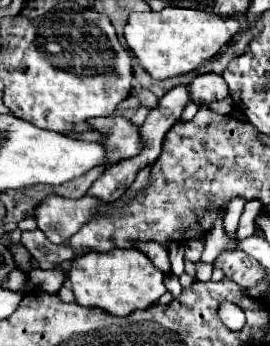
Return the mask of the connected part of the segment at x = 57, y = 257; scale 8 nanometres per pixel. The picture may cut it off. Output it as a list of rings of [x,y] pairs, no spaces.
[[[40,230],[24,231],[22,232],[22,240],[20,244],[24,248],[28,248],[28,252],[32,254],[32,258],[38,262],[40,268],[48,270],[54,268],[58,264],[76,260],[78,256],[82,256],[82,252],[74,252],[70,250],[68,244],[52,244],[48,242],[48,238],[44,238],[44,234]]]

